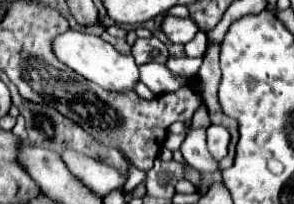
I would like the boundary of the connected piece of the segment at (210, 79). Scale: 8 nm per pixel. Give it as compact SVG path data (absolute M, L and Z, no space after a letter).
M218 46L216 48L210 48L208 54L204 56L204 62L198 70L198 78L200 78L200 84L202 84L202 98L208 106L208 114L210 114L210 120L214 124L222 124L228 128L228 132L232 134L232 142L228 147L228 154L220 162L220 168L229 168L234 163L236 156L236 147L238 143L238 122L234 122L234 118L230 116L224 116L218 106L218 82L220 82L220 66L218 66Z

